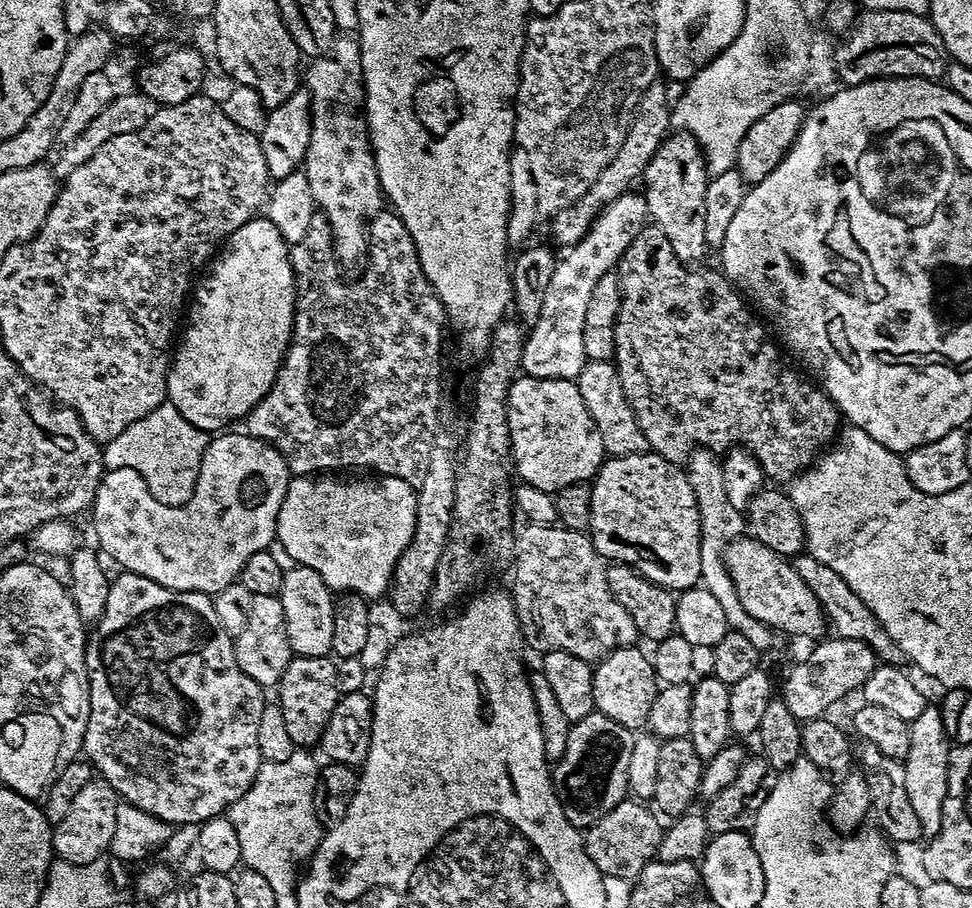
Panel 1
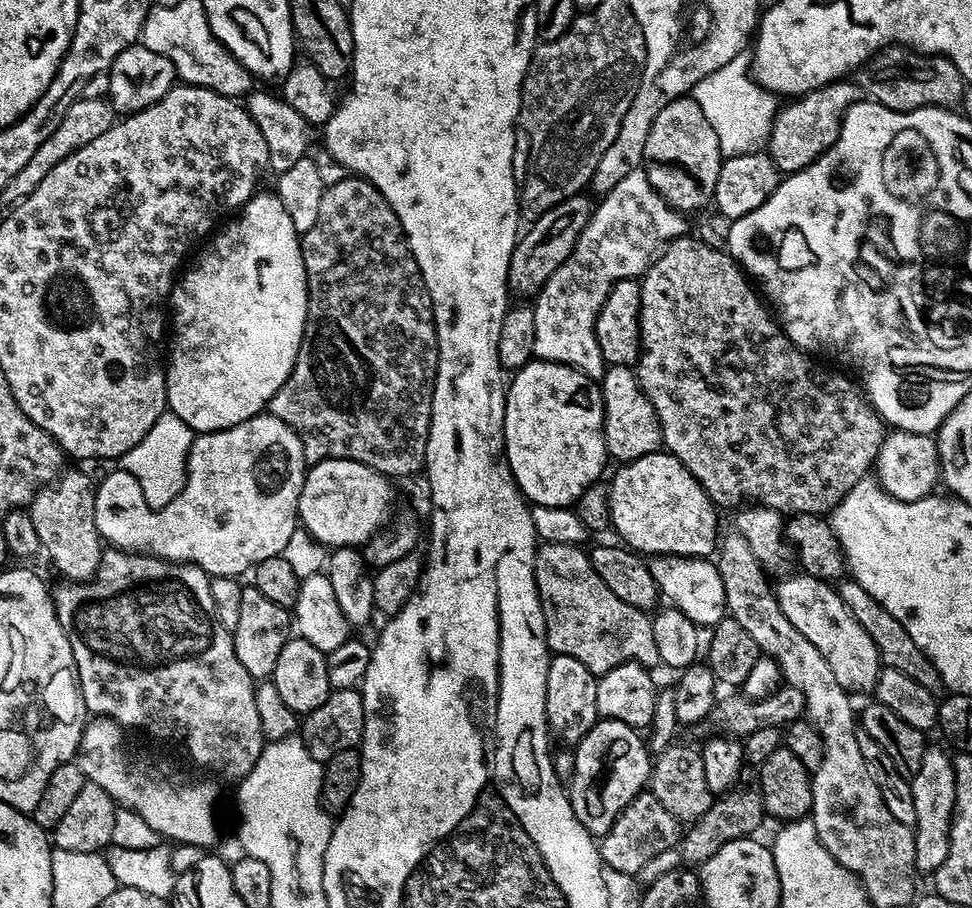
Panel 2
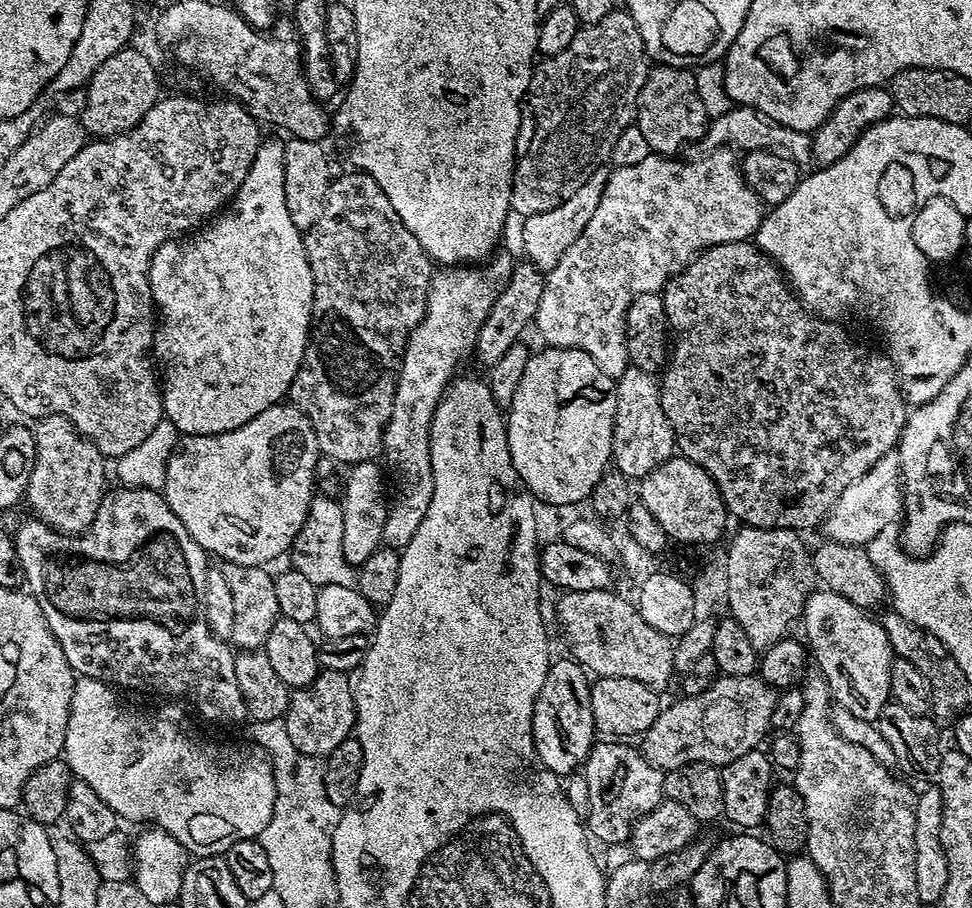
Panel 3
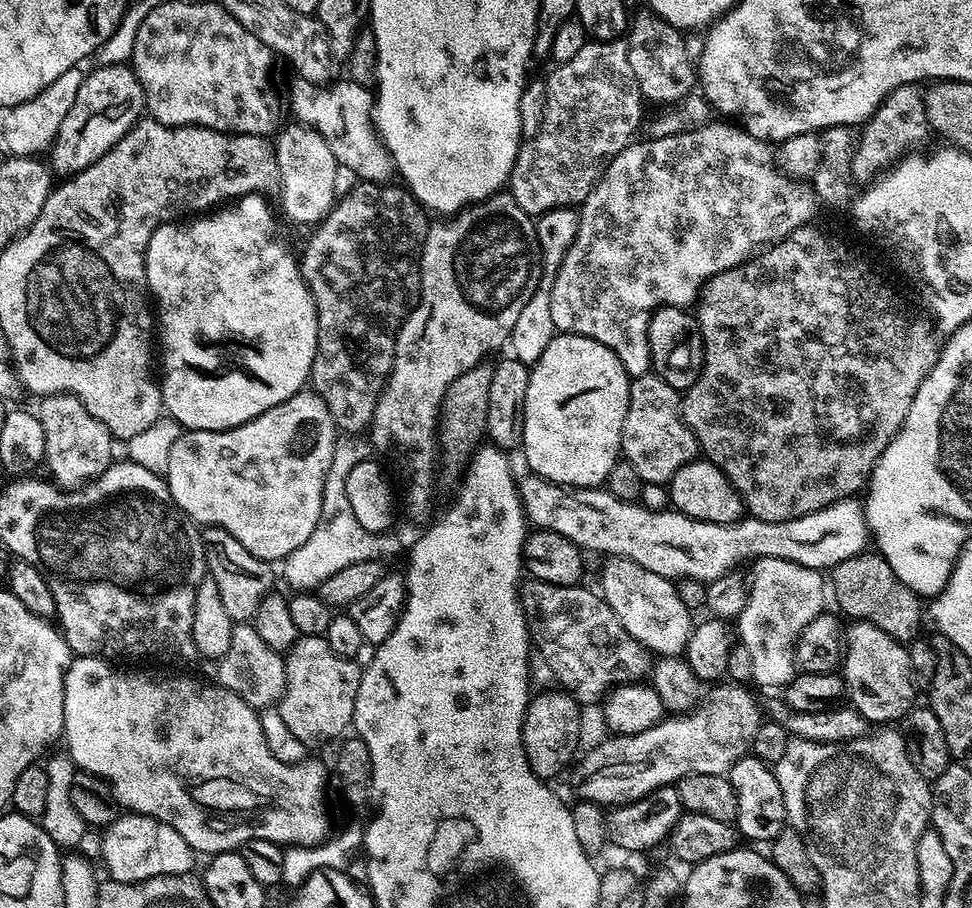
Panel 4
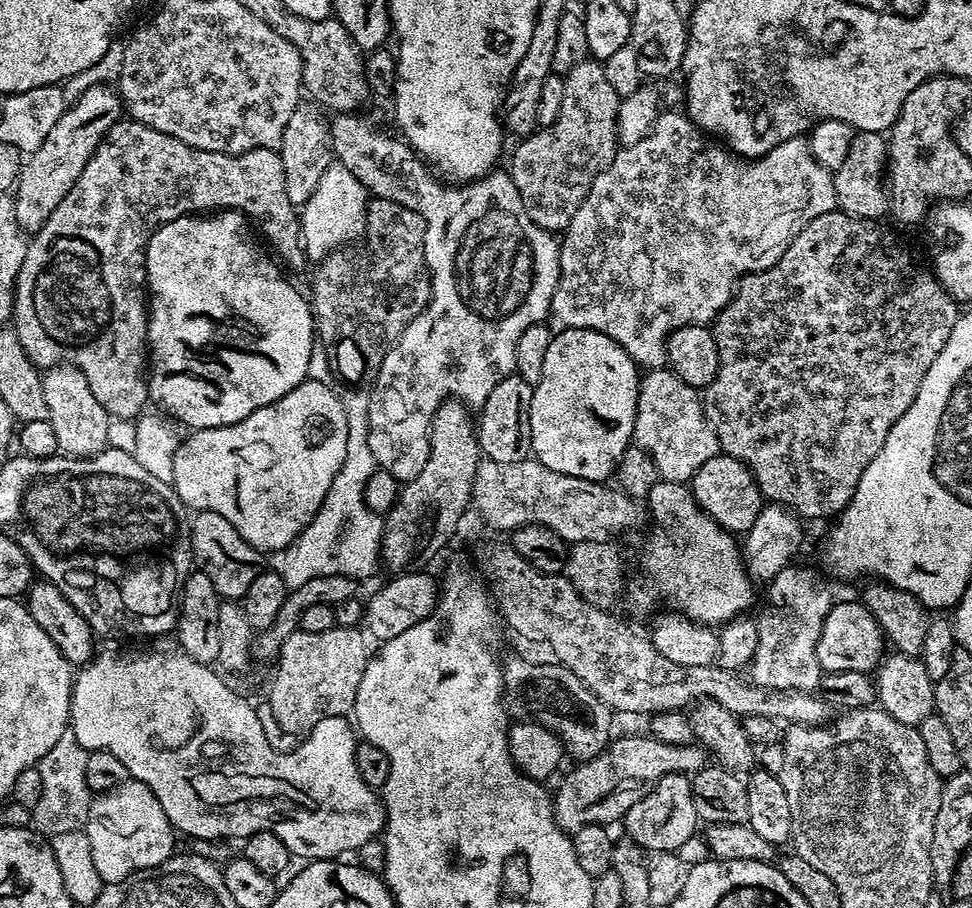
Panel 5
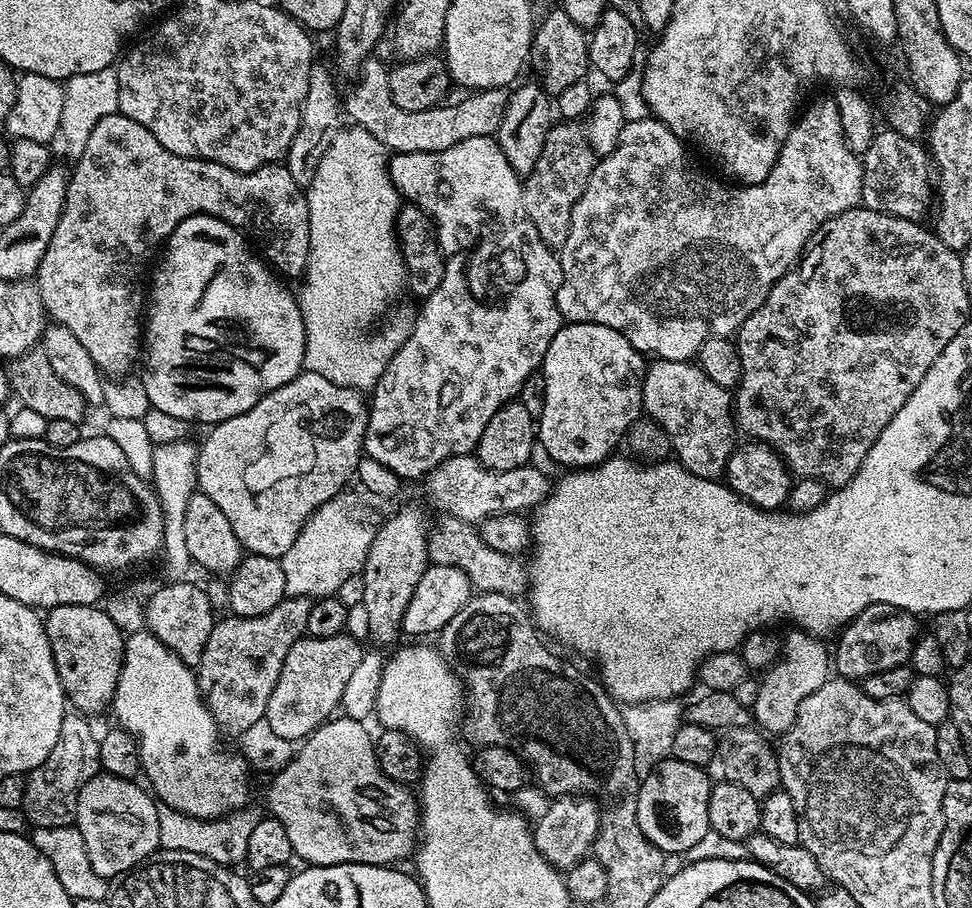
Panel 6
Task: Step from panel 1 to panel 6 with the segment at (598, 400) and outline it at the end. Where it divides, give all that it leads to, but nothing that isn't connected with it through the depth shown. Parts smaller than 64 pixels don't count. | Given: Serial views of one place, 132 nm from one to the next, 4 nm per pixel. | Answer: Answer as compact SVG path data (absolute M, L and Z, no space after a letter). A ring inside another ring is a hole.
M653 359L647 365L644 373L643 411L646 413L647 419L658 422L658 426L662 426L662 430L666 430L672 443L672 456L683 468L690 470L690 474L698 474L698 478L707 480L720 480L727 473L728 459L738 446L734 396L729 389L718 386L718 382L714 382L714 378L707 376L701 370L699 363L686 360Z

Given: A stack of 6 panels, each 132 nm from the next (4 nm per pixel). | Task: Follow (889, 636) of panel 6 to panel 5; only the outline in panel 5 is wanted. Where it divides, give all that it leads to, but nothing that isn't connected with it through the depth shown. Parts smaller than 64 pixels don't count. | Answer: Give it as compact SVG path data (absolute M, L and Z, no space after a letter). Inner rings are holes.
M859 599L844 600L833 603L832 608L826 614L826 622L822 622L822 634L818 634L818 666L821 673L845 672L846 670L858 670L869 674L875 673L885 659L886 637L880 628L880 623L870 614L870 610Z

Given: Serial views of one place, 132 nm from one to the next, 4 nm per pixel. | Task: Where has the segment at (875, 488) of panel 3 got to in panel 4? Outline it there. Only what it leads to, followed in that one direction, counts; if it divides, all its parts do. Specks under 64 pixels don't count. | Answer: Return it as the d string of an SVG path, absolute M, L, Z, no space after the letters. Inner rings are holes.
M527 474L528 476L520 476L518 480L518 487L520 490L520 500L524 504L526 515L533 525L537 529L545 528L551 532L557 532L562 534L566 538L570 538L570 542L574 542L581 548L581 550L587 550L592 552L604 552L607 557L609 556L625 556L628 559L633 559L634 562L638 562L638 565L646 567L648 570L652 570L655 574L666 576L673 582L683 582L686 580L698 580L703 582L711 582L716 579L720 579L723 576L727 576L733 571L743 560L747 562L755 562L760 560L764 556L766 558L786 558L792 562L798 562L802 566L807 568L814 568L817 570L830 570L838 562L846 562L846 558L854 558L865 551L870 544L870 527L869 517L866 515L866 508L863 503L859 504L859 499L849 498L846 500L839 500L834 502L830 506L826 506L822 510L818 510L814 514L806 514L802 518L794 518L790 522L762 522L761 520L754 520L751 518L741 518L735 520L733 524L711 524L710 522L702 522L701 520L695 520L689 516L684 516L681 512L675 510L667 510L668 512L654 512L651 507L645 507L640 502L633 502L630 500L619 500L614 498L614 494L610 494L603 487L598 488L565 488L562 484L551 484L548 480L543 480L541 476L535 474Z

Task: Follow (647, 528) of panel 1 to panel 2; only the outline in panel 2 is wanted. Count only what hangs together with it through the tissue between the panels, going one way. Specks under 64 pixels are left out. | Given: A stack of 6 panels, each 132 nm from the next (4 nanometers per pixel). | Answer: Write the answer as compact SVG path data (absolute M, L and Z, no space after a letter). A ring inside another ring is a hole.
M667 450L651 452L637 460L621 463L620 468L613 474L608 484L610 494L610 514L612 515L611 527L621 536L623 543L631 551L643 554L645 557L674 555L691 557L711 557L718 548L718 531L716 532L717 505L706 494L706 490L674 458Z

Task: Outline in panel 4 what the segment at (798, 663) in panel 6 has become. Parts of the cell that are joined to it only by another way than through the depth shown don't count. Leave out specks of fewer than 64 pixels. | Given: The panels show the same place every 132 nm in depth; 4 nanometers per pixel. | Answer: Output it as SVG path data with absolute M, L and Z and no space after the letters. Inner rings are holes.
M764 556L751 568L752 580L747 581L748 601L738 618L738 640L750 650L754 661L753 681L764 688L780 690L798 675L796 643L802 630L825 611L826 580L817 569L786 558Z

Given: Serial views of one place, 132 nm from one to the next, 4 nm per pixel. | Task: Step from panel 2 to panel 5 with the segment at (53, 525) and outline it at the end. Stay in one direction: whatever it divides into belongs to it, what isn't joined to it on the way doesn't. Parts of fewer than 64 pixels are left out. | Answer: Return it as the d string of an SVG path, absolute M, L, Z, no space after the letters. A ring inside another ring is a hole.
M55 364L53 368L43 369L40 381L42 382L42 398L46 398L47 420L54 426L54 438L58 438L58 449L65 456L93 456L108 447L106 426L110 419L108 411L100 405L98 398L94 398L90 390L90 382L86 382L86 374L72 364Z

